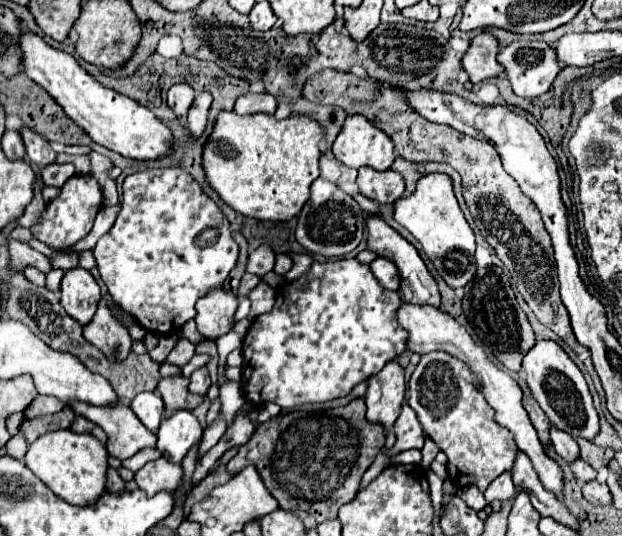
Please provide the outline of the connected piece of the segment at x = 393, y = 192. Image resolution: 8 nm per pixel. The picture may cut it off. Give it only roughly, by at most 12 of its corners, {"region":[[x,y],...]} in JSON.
{"region":[[359,168],[361,194],[393,204],[405,192],[401,174]]}

